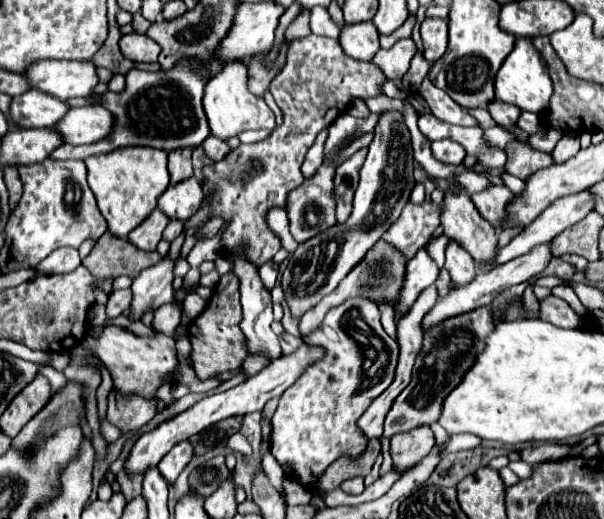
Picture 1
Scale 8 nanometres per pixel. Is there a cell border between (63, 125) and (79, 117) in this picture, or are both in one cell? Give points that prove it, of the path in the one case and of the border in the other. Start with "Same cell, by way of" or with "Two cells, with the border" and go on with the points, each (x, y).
Same cell, by way of (71, 125)

